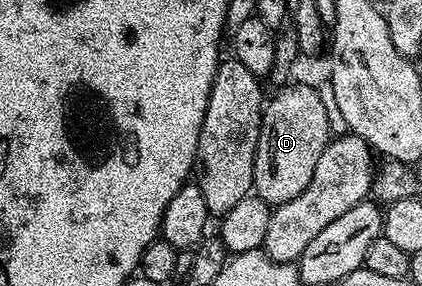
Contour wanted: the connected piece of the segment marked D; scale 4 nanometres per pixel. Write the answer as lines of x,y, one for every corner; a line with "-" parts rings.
293,83
280,88
273,100
264,104
261,113
261,132
255,153
255,173
253,191
263,201
271,205
286,203
311,181
315,174
315,164
323,157
323,149
329,144
331,134
328,127
327,112
320,100
316,86

